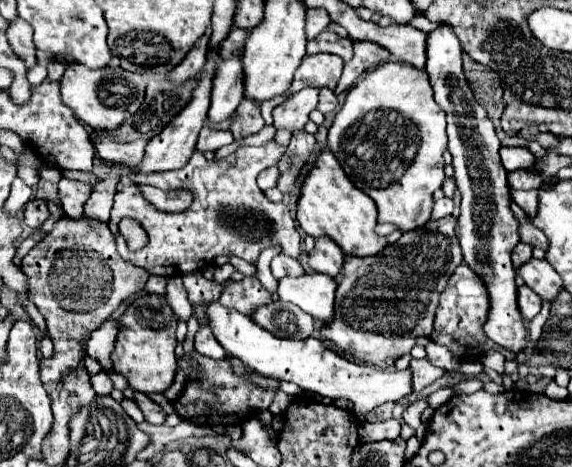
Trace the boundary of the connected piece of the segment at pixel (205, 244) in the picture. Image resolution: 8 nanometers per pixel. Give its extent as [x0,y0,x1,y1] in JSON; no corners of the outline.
[109,140,303,278]

